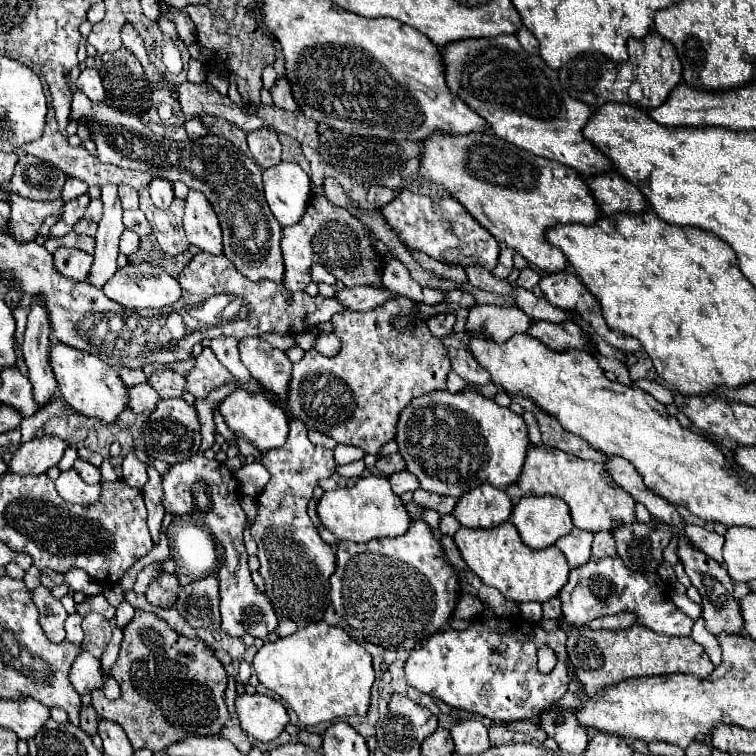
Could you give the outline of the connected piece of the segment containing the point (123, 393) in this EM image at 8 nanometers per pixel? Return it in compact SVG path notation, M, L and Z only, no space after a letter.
M63 343L51 345L51 369L61 393L61 399L77 413L87 417L99 417L105 423L113 423L121 411L127 407L127 389L119 379L117 371L95 355L79 349L71 349Z

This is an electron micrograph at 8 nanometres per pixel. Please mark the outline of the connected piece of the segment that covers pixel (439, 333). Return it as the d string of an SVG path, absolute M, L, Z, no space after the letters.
M441 313L441 315L435 315L435 317L427 319L427 327L433 333L433 337L437 337L437 339L443 339L443 337L451 335L453 323L455 323L453 313Z

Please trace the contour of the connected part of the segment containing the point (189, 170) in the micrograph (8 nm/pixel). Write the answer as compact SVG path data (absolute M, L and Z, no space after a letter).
M79 89L73 91L69 119L81 121L89 127L91 139L97 147L97 157L103 163L113 163L125 169L145 169L153 177L183 181L189 189L201 191L219 217L225 257L251 281L283 281L283 257L279 247L283 231L265 203L261 167L239 147L213 133L187 141L159 137L137 115L125 113L105 101L93 103Z

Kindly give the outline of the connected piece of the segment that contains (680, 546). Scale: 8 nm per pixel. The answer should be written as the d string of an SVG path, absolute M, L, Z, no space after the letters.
M677 533L677 557L683 563L685 573L691 577L691 583L697 587L697 591L703 597L703 619L705 619L705 627L707 631L711 631L713 635L717 633L741 633L743 631L743 619L741 619L741 609L739 603L733 599L733 585L731 579L727 575L727 569L717 563L711 561L711 557L703 557L703 553L699 553L699 549L691 549L691 545L687 545L687 539L683 537L683 533Z

